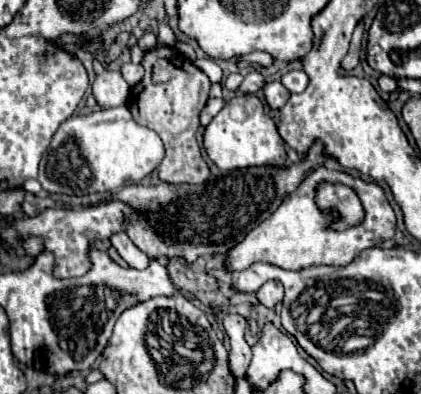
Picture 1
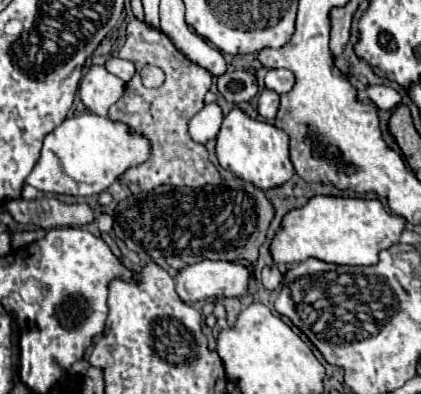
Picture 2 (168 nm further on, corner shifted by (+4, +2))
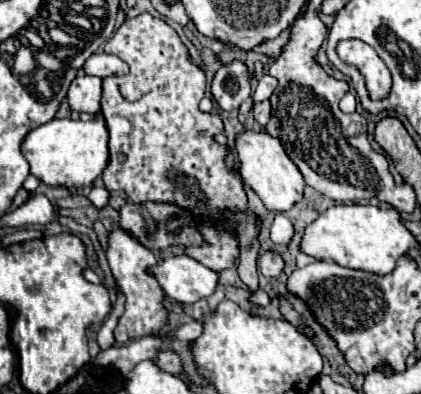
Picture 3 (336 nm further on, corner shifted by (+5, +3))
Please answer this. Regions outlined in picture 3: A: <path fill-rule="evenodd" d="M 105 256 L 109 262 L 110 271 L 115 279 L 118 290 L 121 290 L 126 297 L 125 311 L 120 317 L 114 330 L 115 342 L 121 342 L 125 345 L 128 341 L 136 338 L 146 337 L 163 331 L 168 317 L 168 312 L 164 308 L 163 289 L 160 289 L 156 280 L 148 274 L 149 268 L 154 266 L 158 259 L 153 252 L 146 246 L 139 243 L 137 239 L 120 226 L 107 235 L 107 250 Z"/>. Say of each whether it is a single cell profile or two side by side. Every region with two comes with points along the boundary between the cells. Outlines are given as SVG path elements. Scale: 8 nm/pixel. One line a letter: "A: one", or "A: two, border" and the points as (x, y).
A: one

